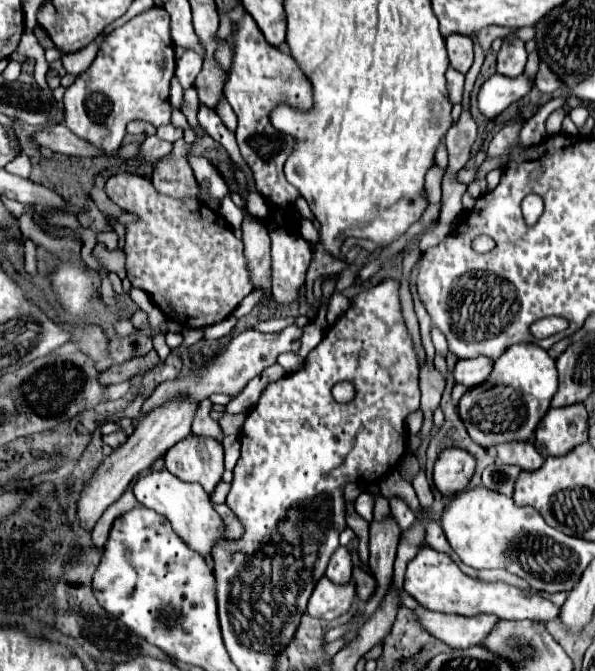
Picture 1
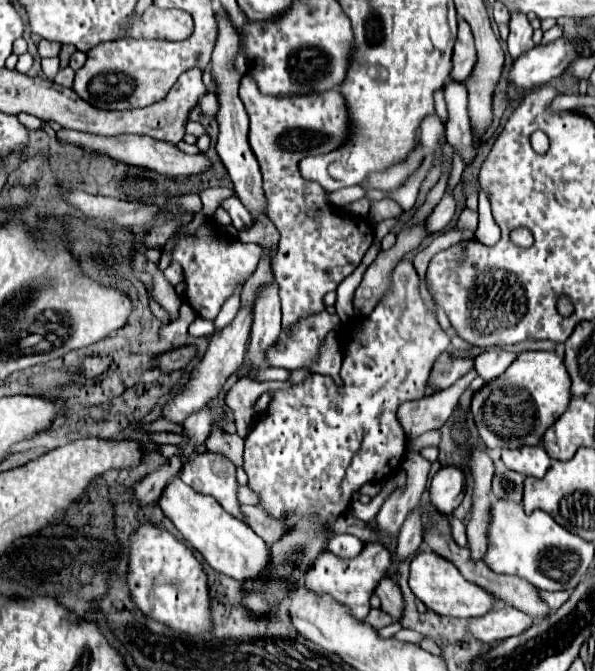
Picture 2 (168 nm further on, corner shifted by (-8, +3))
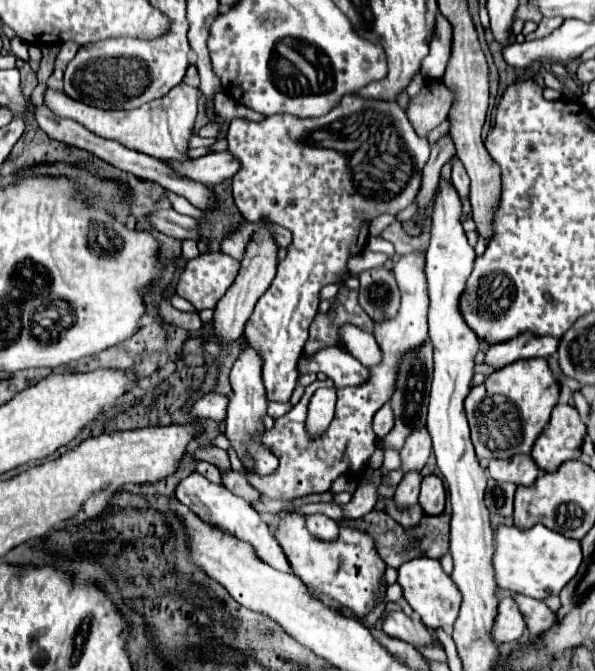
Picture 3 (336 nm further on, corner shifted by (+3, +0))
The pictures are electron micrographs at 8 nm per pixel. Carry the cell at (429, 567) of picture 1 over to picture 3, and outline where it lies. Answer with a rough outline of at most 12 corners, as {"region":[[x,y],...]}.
{"region":[[436,559],[398,569],[404,599],[426,627],[452,627],[460,591]]}

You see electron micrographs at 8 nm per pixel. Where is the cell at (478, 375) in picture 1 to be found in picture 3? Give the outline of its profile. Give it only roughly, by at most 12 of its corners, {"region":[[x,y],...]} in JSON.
{"region":[[522,333],[490,345],[484,365],[502,369],[518,359],[550,357],[556,337]]}

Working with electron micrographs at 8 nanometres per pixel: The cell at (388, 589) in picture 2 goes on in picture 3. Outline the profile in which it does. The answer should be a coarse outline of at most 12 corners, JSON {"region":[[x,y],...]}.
{"region":[[402,611],[382,621],[382,631],[406,643],[436,645],[420,621]]}

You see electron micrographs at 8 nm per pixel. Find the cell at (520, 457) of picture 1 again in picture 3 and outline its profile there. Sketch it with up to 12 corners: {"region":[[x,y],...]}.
{"region":[[530,455],[492,459],[496,481],[532,485],[540,473]]}

